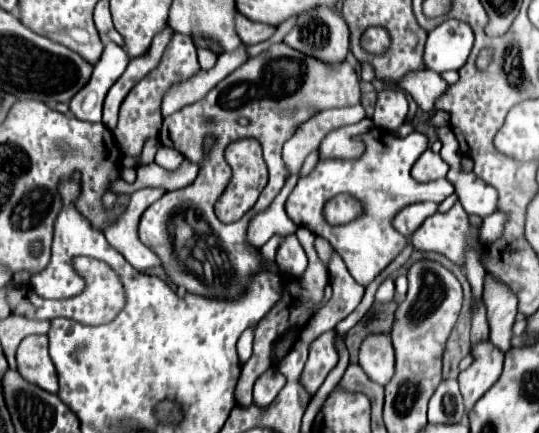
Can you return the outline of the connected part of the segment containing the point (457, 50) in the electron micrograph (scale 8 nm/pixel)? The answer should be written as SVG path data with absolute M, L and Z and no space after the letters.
M445 20L429 32L423 60L429 70L439 74L459 70L467 62L473 42L475 34L469 24L461 20Z

